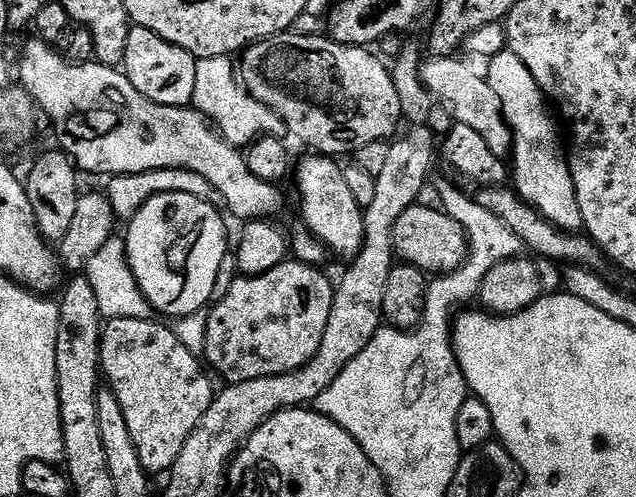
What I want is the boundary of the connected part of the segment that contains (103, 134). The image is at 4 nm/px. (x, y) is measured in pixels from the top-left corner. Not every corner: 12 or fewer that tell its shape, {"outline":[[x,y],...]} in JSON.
{"outline":[[32,37],[18,83],[81,172],[190,171],[268,221],[277,184],[191,106]]}

